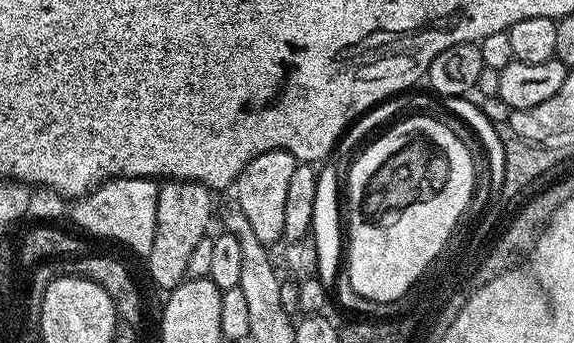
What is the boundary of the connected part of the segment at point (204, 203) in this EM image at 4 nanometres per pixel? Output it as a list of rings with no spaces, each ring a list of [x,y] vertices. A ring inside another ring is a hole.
[[[167,179],[160,184],[157,195],[157,231],[153,235],[153,251],[145,254],[145,261],[147,261],[147,273],[151,276],[152,283],[160,285],[163,291],[175,289],[187,277],[189,255],[193,255],[193,247],[197,247],[202,237],[208,236],[207,224],[211,221],[211,197],[213,197],[212,190],[195,181]]]

